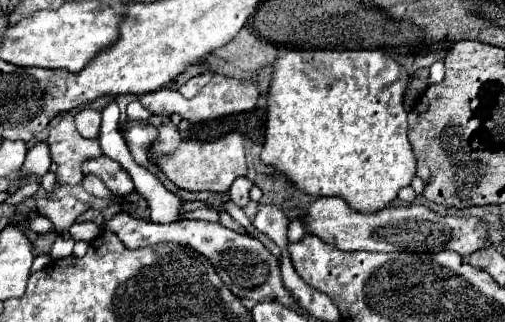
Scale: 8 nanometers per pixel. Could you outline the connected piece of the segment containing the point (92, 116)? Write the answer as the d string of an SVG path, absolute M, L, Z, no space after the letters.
M82 109L76 115L76 129L82 137L98 137L100 131L100 113L92 109Z

